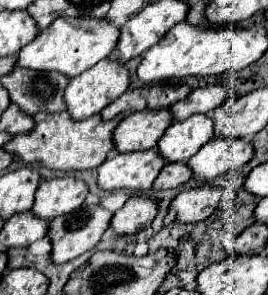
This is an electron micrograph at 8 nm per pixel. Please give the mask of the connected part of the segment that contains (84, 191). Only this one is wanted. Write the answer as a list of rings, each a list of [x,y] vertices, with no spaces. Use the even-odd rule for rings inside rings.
[[[56,177],[40,185],[32,211],[42,219],[52,221],[54,217],[78,209],[84,203],[86,195],[88,195],[88,185],[82,179]]]

